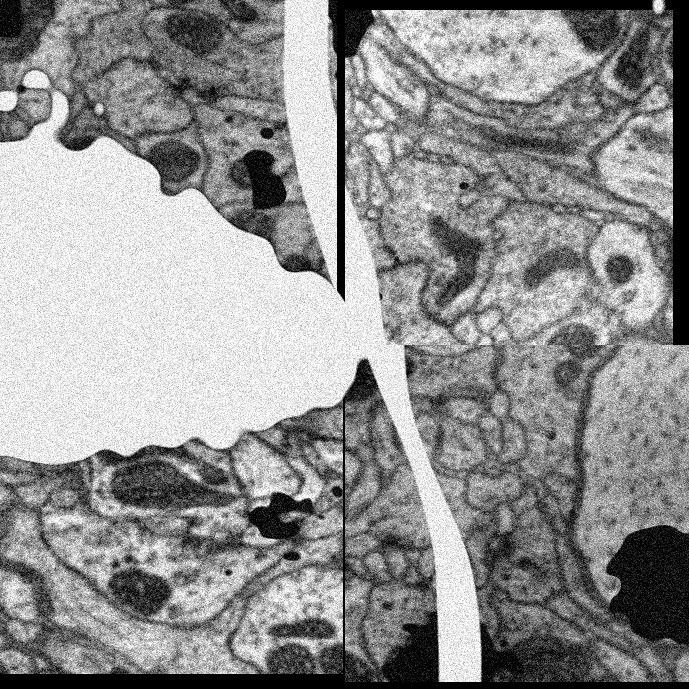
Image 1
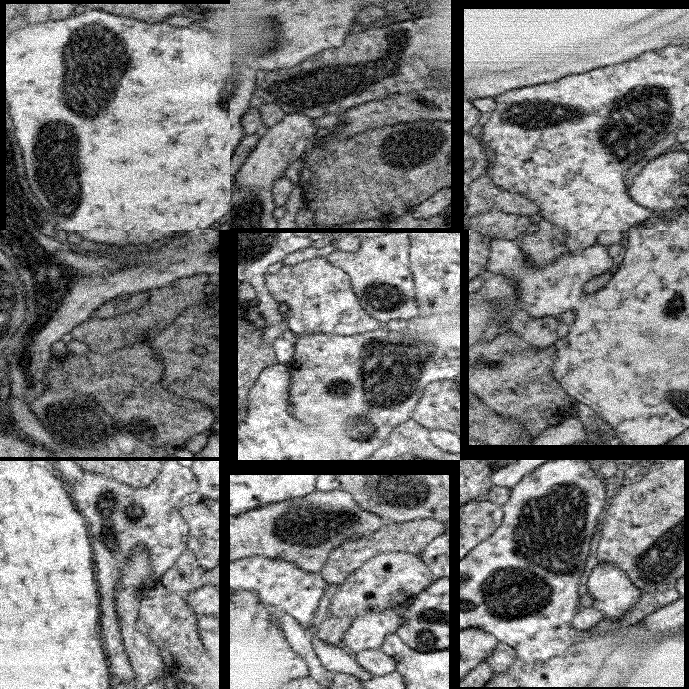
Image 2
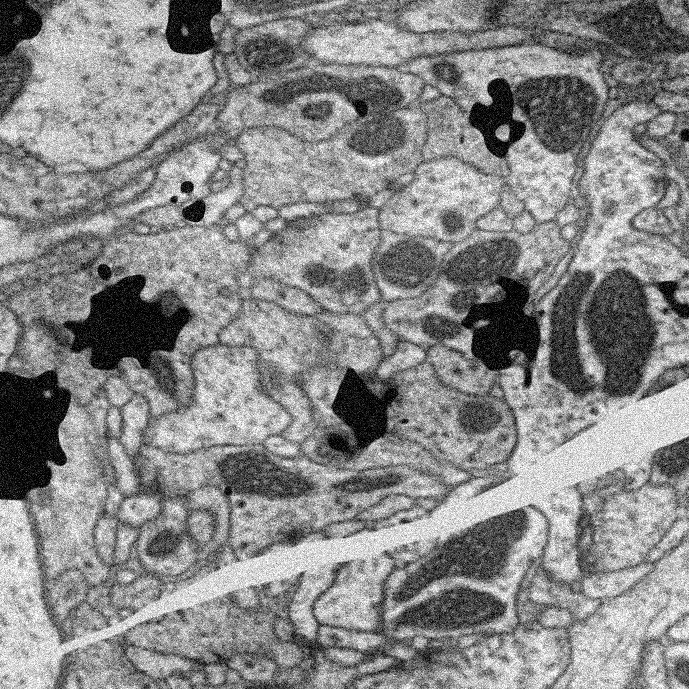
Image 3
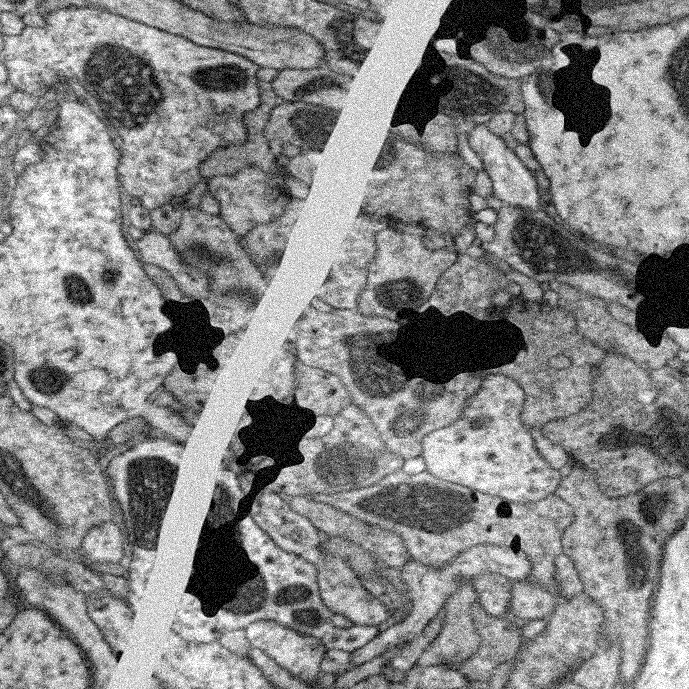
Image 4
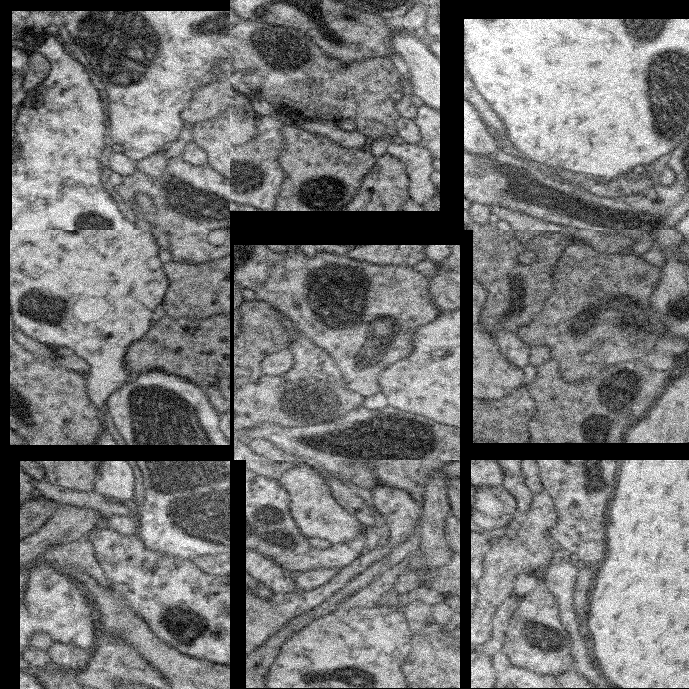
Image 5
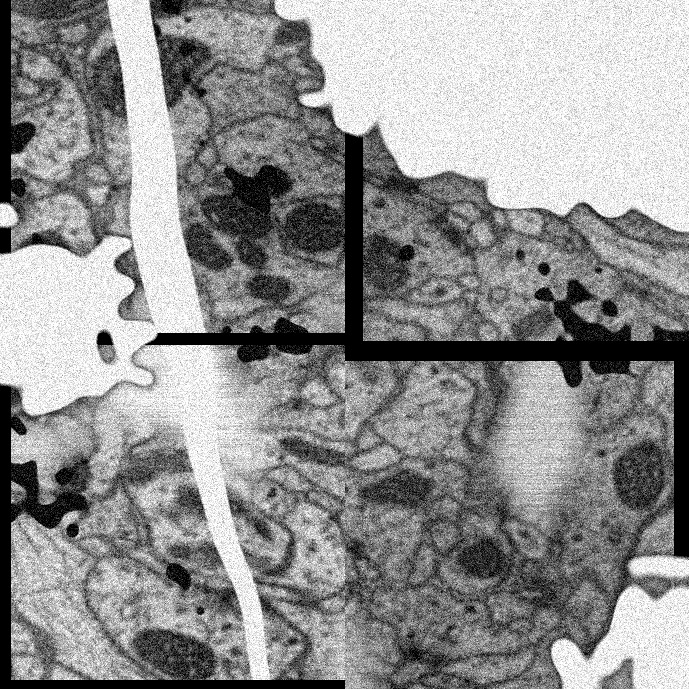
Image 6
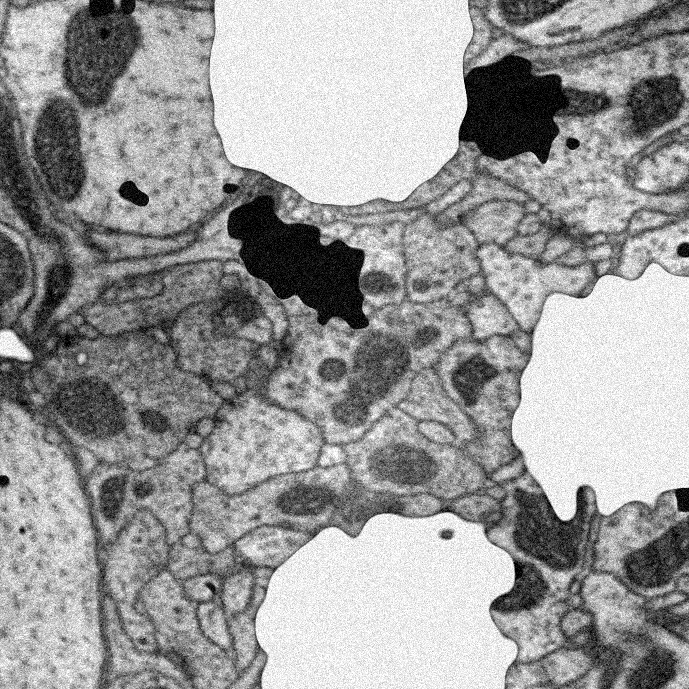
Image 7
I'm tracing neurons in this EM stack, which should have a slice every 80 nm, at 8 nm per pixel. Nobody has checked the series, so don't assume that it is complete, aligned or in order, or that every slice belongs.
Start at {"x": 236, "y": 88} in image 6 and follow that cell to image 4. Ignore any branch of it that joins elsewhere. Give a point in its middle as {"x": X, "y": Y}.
{"x": 255, "y": 153}

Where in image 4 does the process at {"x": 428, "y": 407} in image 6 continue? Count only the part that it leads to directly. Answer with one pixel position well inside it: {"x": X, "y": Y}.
{"x": 487, "y": 450}

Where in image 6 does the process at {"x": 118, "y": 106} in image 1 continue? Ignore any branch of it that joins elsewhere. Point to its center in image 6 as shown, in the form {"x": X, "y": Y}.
{"x": 272, "y": 155}

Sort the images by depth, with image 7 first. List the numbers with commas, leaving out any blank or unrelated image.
7, 2, 4, 5, 1, 3, 6

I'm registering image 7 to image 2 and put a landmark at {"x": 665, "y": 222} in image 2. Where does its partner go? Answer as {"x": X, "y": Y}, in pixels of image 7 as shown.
{"x": 667, "y": 213}

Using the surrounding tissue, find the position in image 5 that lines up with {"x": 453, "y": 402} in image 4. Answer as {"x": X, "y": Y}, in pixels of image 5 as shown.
{"x": 412, "y": 334}

